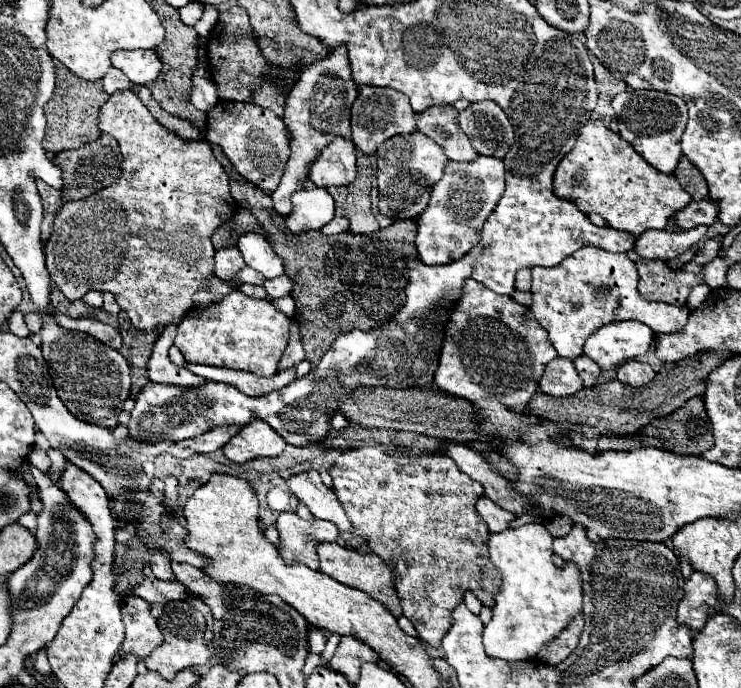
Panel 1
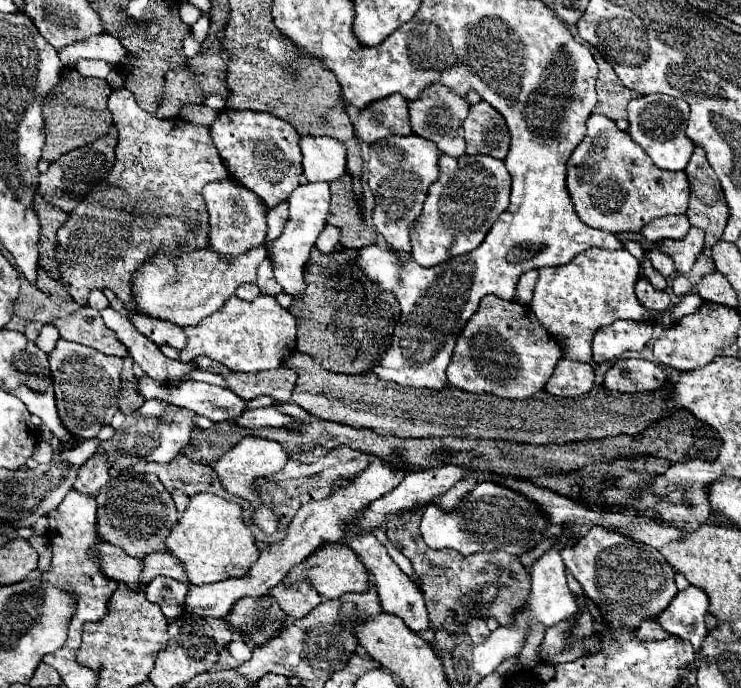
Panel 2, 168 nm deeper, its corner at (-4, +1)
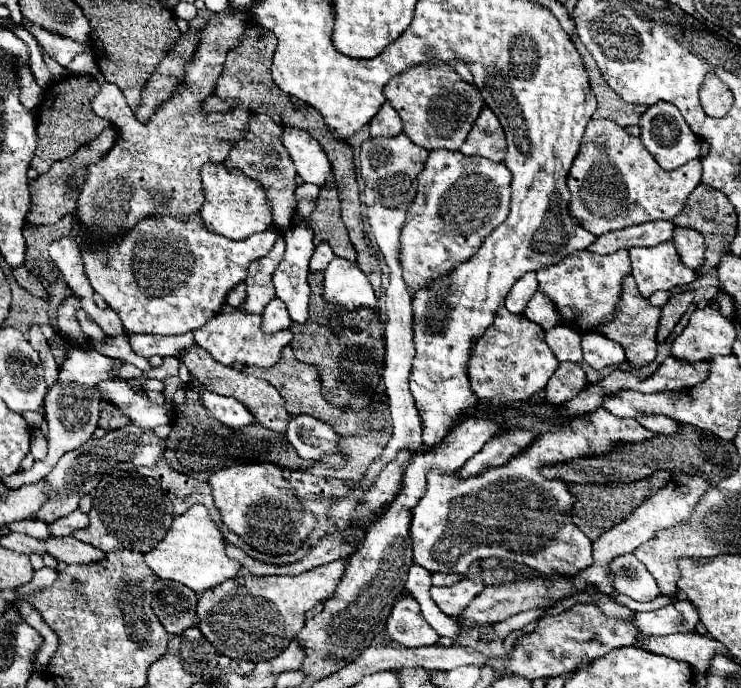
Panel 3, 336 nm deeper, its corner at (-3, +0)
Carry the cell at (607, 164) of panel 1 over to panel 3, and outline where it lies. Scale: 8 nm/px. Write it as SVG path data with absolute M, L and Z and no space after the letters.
M592 119L568 175L568 189L572 193L570 211L596 237L656 219L674 219L698 185L700 175L700 159L680 169L664 171L638 137L628 135L624 127L610 119Z

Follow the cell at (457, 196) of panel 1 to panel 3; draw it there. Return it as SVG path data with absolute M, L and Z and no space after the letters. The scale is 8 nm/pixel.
M448 149L430 151L424 169L418 173L418 193L400 231L400 265L410 295L428 287L434 279L450 275L460 263L468 261L480 249L482 241L490 235L492 229L506 221L510 207L510 181L512 173L504 163L494 163L484 157L468 157L460 151Z

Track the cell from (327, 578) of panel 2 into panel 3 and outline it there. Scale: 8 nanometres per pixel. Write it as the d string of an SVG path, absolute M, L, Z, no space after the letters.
M338 559L334 563L314 567L304 575L254 577L250 573L240 573L234 579L200 593L196 627L218 653L230 659L252 663L274 659L304 627L304 613L318 601L326 601L334 595L344 569L346 561Z

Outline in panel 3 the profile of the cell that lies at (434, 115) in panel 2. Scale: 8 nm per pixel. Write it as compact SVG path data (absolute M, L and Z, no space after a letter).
M422 63L402 71L386 83L384 97L402 117L404 133L412 139L412 143L424 147L426 151L458 151L484 109L480 91L472 83L462 81L450 63Z

